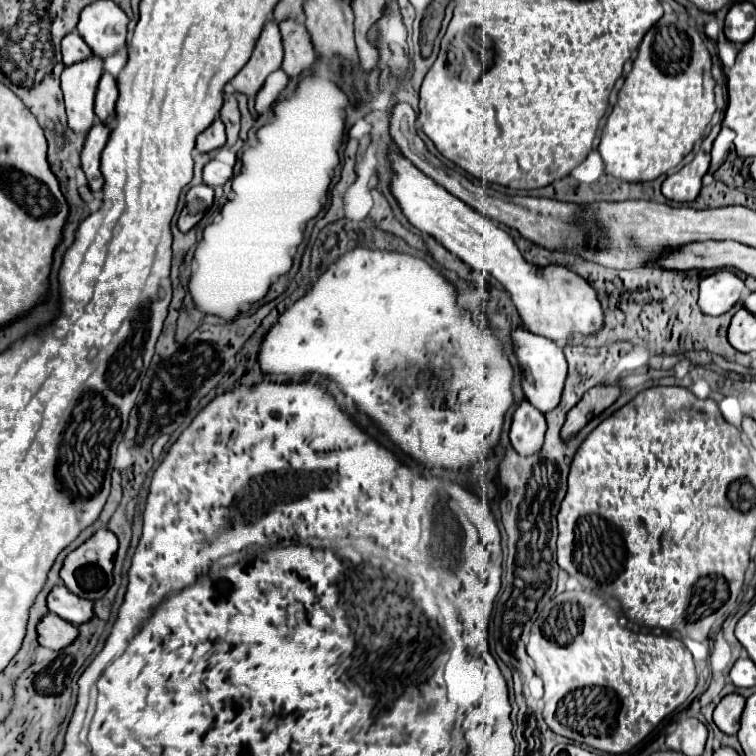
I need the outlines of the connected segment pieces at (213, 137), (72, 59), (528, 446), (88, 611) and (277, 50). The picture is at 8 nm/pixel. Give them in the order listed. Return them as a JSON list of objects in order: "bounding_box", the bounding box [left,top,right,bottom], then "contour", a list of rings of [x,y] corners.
[{"bounding_box":[197,118,225,152],"contour":[[[215,118],[213,124],[197,136],[197,150],[199,152],[211,152],[223,144],[225,144],[225,128],[223,128],[221,120]]]},{"bounding_box":[61,34,93,64],"contour":[[[67,34],[61,42],[61,54],[63,54],[63,64],[77,64],[93,56],[93,52],[87,48],[83,38],[79,34]]]},{"bounding_box":[509,402,547,456],"contour":[[[527,402],[521,404],[513,414],[509,438],[519,456],[533,456],[539,452],[539,446],[543,446],[545,430],[547,430],[545,416]]]},{"bounding_box":[47,586,95,626],"contour":[[[55,586],[51,590],[51,594],[47,596],[47,606],[49,606],[49,612],[71,622],[73,626],[85,624],[87,620],[91,620],[91,616],[95,616],[93,602],[71,594],[65,586]]]},{"bounding_box":[231,20,283,96],"contour":[[[269,20],[257,38],[249,62],[231,80],[233,88],[241,94],[253,96],[263,86],[265,78],[281,66],[281,60],[283,60],[283,46],[279,28],[275,20]]]}]

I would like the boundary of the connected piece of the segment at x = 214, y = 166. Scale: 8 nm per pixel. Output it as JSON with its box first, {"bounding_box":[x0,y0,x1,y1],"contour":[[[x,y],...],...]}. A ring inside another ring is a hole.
{"bounding_box":[203,160,233,186],"contour":[[[211,160],[209,164],[205,164],[205,168],[203,168],[203,182],[207,184],[207,186],[223,186],[229,178],[233,176],[233,170],[231,170],[231,166],[227,166],[227,164],[223,164],[223,162],[219,162],[219,160]]]}

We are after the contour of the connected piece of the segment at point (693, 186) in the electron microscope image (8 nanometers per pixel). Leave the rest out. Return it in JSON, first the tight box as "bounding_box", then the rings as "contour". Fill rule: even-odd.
{"bounding_box":[661,140,709,202],"contour":[[[709,140],[703,142],[701,150],[697,152],[695,160],[691,164],[685,164],[681,170],[667,176],[667,180],[661,186],[661,192],[667,200],[673,202],[691,202],[697,198],[701,190],[701,178],[709,168]]]}

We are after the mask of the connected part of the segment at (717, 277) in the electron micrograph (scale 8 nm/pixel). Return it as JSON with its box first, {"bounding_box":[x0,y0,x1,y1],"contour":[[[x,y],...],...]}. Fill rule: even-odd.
{"bounding_box":[699,270,745,316],"contour":[[[731,270],[707,272],[699,284],[699,310],[707,316],[721,316],[745,294],[743,280]]]}

